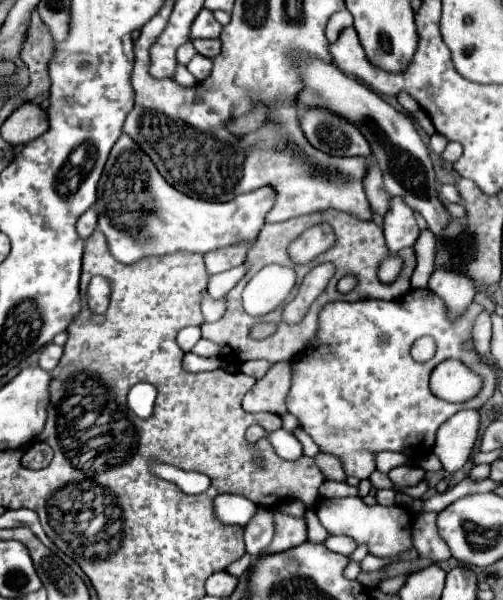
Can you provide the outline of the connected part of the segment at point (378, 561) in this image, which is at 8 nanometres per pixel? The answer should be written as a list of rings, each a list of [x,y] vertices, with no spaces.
[[[368,554],[368,556],[360,562],[360,568],[362,568],[362,572],[372,572],[372,570],[380,570],[382,566],[392,564],[392,562],[396,562],[396,560],[382,560],[382,558],[374,558],[374,556]]]

